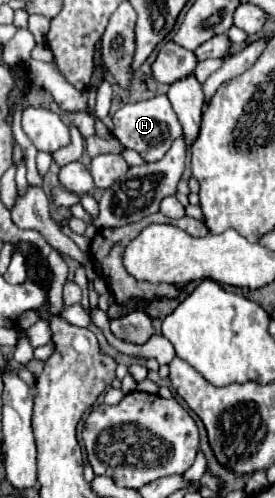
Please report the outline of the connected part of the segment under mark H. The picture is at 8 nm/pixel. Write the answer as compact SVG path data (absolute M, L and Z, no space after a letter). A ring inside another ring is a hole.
M158 94L148 100L140 100L134 104L124 104L114 114L114 130L112 136L122 142L124 148L136 150L146 162L158 162L168 152L172 140L182 136L182 126L172 110L172 104L166 94Z

